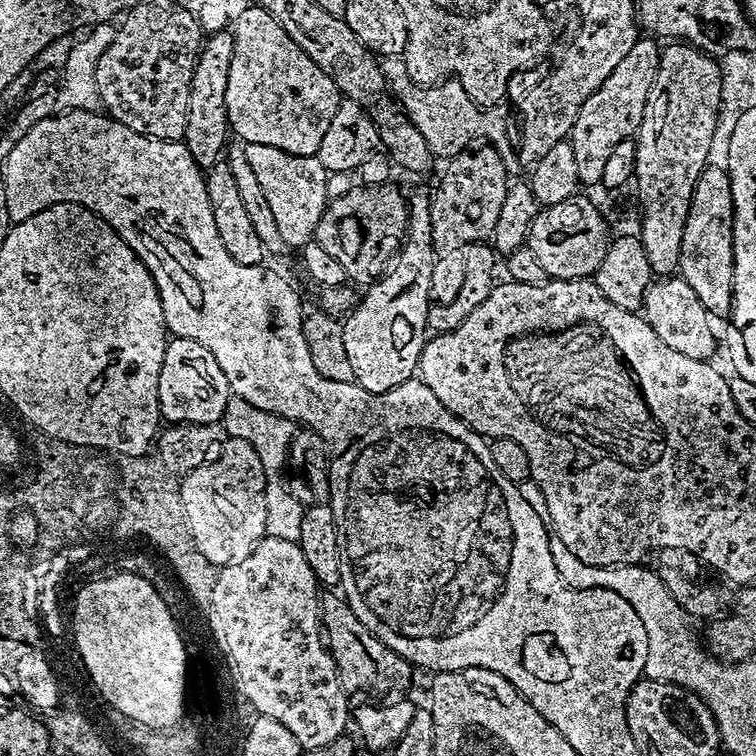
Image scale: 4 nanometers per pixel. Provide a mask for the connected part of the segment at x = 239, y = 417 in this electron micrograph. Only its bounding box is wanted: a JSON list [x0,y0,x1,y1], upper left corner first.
[222,399,305,541]

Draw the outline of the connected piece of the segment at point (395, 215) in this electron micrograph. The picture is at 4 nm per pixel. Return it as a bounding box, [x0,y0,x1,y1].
[314,182,410,286]

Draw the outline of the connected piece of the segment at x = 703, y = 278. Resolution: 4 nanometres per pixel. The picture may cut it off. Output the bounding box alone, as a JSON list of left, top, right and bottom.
[679,162,735,318]

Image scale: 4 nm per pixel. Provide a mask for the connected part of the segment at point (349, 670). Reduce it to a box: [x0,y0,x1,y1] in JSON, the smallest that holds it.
[320,594,414,692]

